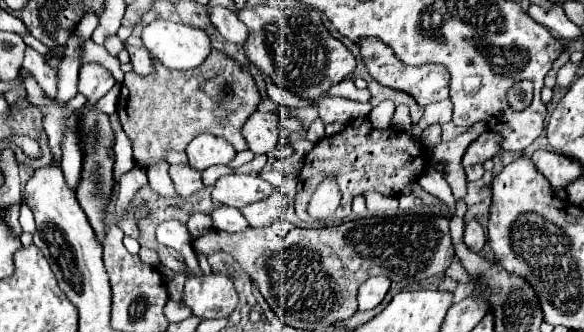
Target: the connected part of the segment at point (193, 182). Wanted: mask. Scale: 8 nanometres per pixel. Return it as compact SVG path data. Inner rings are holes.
M171 165L169 175L171 175L171 179L175 183L175 189L181 197L189 197L189 195L193 195L193 193L197 193L205 187L203 179L201 179L201 173L193 171L187 165Z

